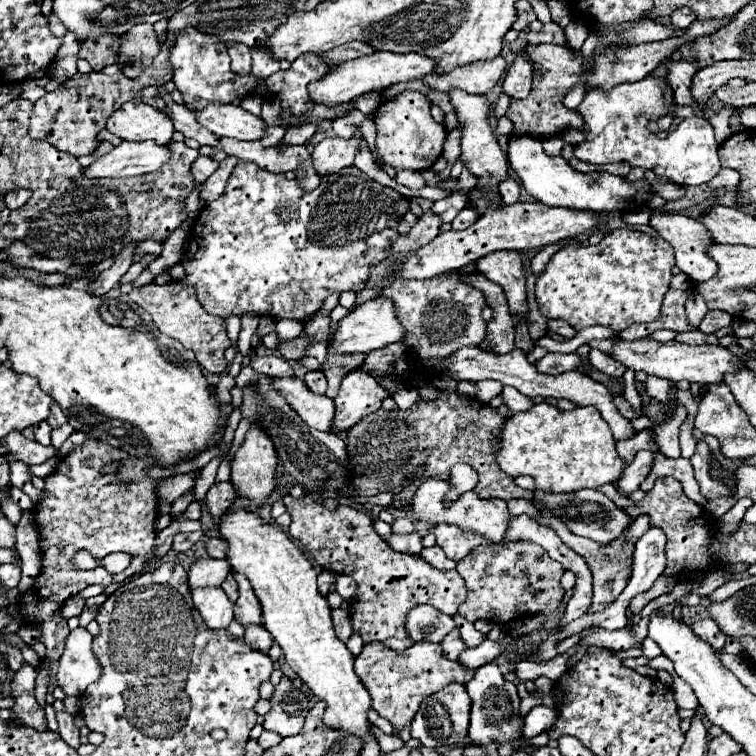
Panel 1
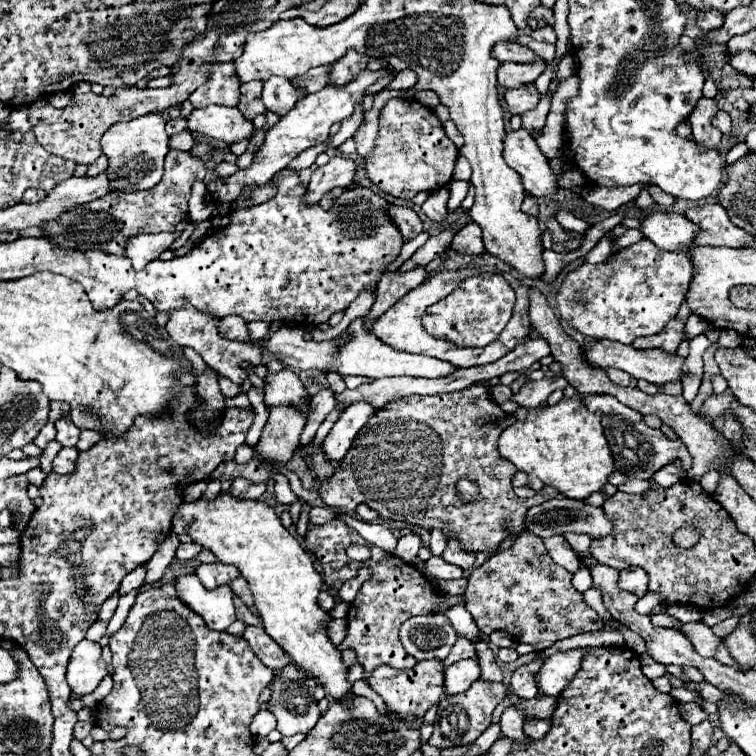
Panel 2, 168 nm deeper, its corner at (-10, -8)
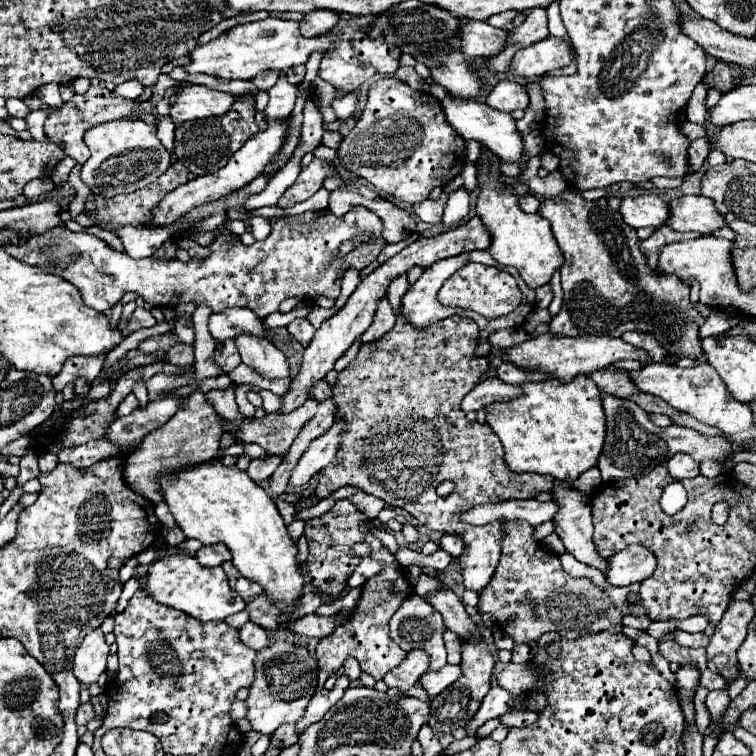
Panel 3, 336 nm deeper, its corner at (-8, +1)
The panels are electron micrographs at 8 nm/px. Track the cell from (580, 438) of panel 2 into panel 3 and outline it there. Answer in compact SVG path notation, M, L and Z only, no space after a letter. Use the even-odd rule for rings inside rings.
M582 374L570 382L558 382L556 378L552 378L544 382L526 382L522 386L524 386L524 396L512 402L486 406L486 422L504 446L506 466L514 472L550 474L556 480L572 484L584 470L596 466L604 446L606 426L602 412L602 394L598 386L590 380L590 376L582 376Z

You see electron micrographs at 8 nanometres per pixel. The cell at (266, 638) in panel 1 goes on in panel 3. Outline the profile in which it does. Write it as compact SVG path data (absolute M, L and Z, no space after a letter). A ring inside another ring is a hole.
M246 622L246 624L240 628L240 640L242 640L246 646L254 648L254 650L262 650L262 648L270 646L270 642L272 642L268 630L264 630L262 626L258 626L258 624L254 624L254 622Z

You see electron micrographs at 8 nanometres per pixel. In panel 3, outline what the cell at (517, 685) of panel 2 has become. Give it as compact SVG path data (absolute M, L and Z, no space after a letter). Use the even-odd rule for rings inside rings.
M494 684L494 686L490 688L490 692L486 694L486 698L482 700L482 706L480 706L478 714L466 724L468 736L476 734L476 730L478 730L484 722L488 722L490 718L502 716L506 710L510 710L510 708L508 708L508 702L510 702L512 698L514 698L512 694L506 694L506 690L502 690L498 684Z

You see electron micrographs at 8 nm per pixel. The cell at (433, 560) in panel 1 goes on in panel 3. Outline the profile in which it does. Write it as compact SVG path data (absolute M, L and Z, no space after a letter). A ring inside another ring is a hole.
M438 548L434 554L428 556L428 566L434 570L444 570L450 564L450 560L452 560L452 556L448 552L444 552L442 548Z

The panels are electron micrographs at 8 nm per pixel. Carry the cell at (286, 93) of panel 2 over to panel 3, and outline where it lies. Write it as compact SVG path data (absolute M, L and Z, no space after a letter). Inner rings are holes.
M282 72L278 82L268 90L270 94L270 102L266 106L266 120L270 118L286 118L290 116L294 102L296 102L296 94L298 94L298 86L290 84L286 74Z

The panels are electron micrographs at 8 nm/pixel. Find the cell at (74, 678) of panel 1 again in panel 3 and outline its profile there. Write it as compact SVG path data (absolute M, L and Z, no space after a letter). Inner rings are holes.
M92 630L76 650L74 656L74 676L78 682L90 686L98 682L100 674L106 672L106 658L108 658L108 644L104 640L102 630Z

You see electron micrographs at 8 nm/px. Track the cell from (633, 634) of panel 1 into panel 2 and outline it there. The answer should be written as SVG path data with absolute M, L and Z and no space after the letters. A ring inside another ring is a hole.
M572 649L548 657L534 675L538 693L548 697L558 697L560 691L564 691L564 687L572 681L572 675L580 669L582 657L584 649Z

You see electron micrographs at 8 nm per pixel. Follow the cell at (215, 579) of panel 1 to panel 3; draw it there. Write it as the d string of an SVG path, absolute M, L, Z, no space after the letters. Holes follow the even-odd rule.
M218 544L218 546L204 546L202 550L198 550L196 558L198 558L198 562L200 562L202 566L214 568L214 566L220 566L222 562L230 560L232 556L230 556L230 550L228 550L226 546Z

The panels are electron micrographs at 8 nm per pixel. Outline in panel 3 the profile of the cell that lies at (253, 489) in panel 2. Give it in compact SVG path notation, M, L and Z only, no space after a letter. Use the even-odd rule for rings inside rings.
M268 456L266 460L252 460L246 474L256 482L264 482L270 478L270 474L274 474L274 470L278 468L278 464L282 462L282 456Z

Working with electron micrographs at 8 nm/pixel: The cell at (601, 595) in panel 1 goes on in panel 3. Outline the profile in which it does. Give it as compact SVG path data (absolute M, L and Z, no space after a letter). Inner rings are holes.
M637 544L628 545L607 561L610 564L610 570L606 578L614 586L628 586L634 582L642 582L654 572L657 566L654 554Z

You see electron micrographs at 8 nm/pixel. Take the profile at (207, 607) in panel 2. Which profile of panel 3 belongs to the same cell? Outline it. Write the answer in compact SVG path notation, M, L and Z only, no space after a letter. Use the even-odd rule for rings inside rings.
M172 554L152 562L148 568L148 584L144 590L156 602L174 606L176 610L182 610L202 622L224 620L226 616L240 612L246 606L246 602L236 594L236 590L230 588L228 578L220 566L204 568L198 564L194 556L186 556L186 554Z

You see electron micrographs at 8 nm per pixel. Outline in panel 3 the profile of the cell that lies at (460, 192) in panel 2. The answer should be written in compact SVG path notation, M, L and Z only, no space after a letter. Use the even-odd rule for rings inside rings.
M460 186L458 190L454 190L452 194L448 194L448 202L446 202L446 208L444 208L444 216L442 216L442 222L446 224L456 224L460 222L462 218L466 218L470 206L468 206L468 192L464 186Z

